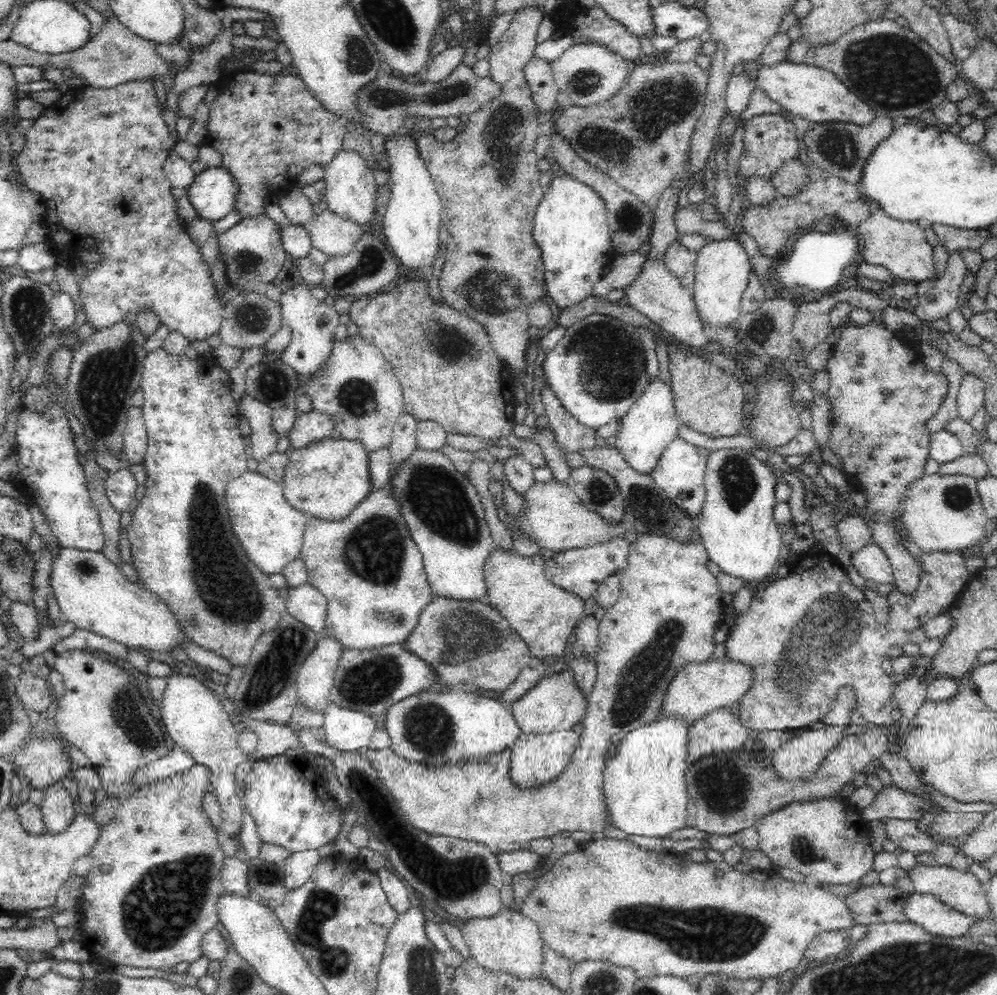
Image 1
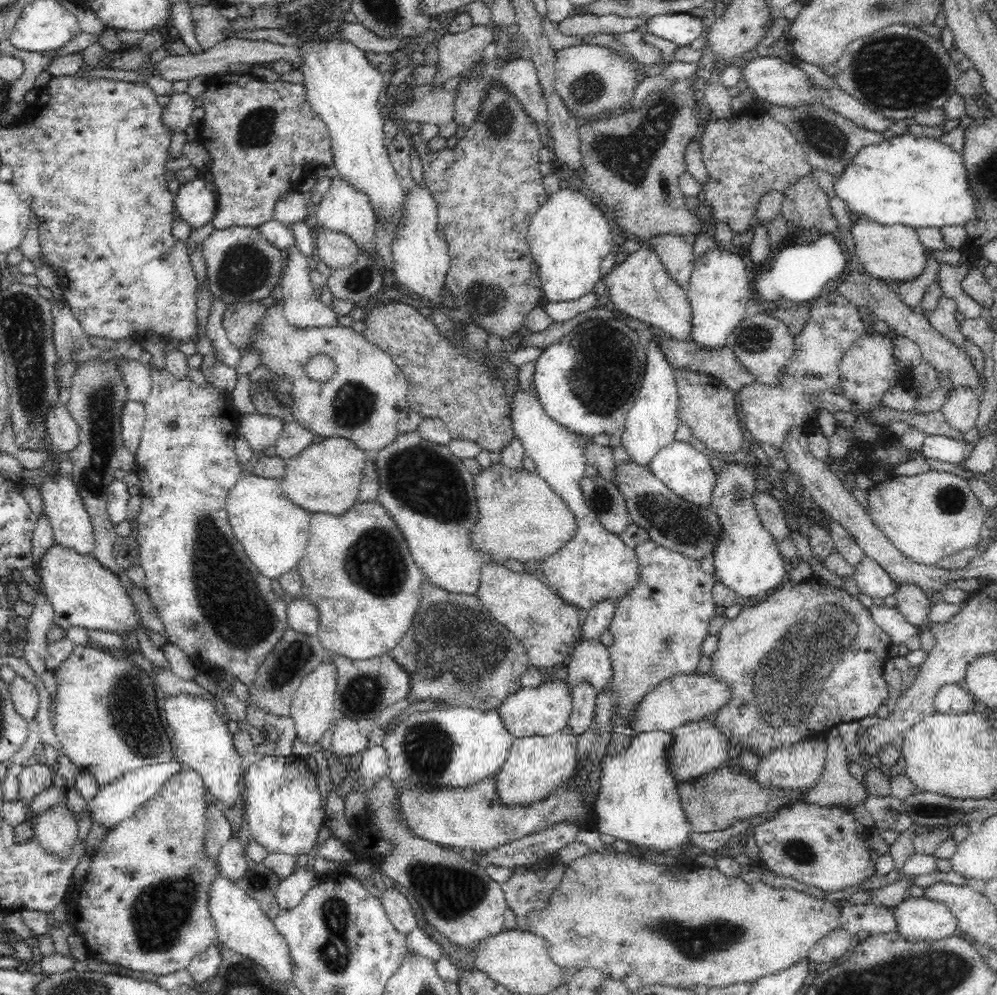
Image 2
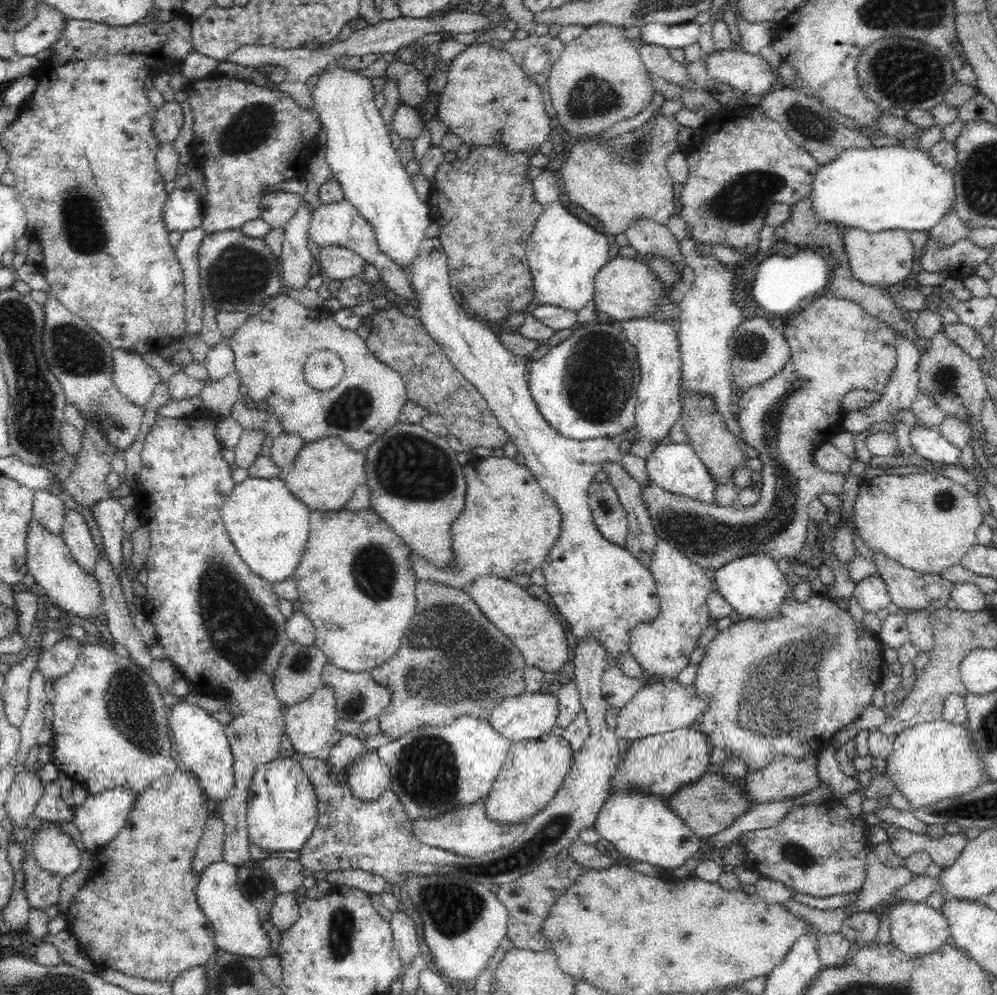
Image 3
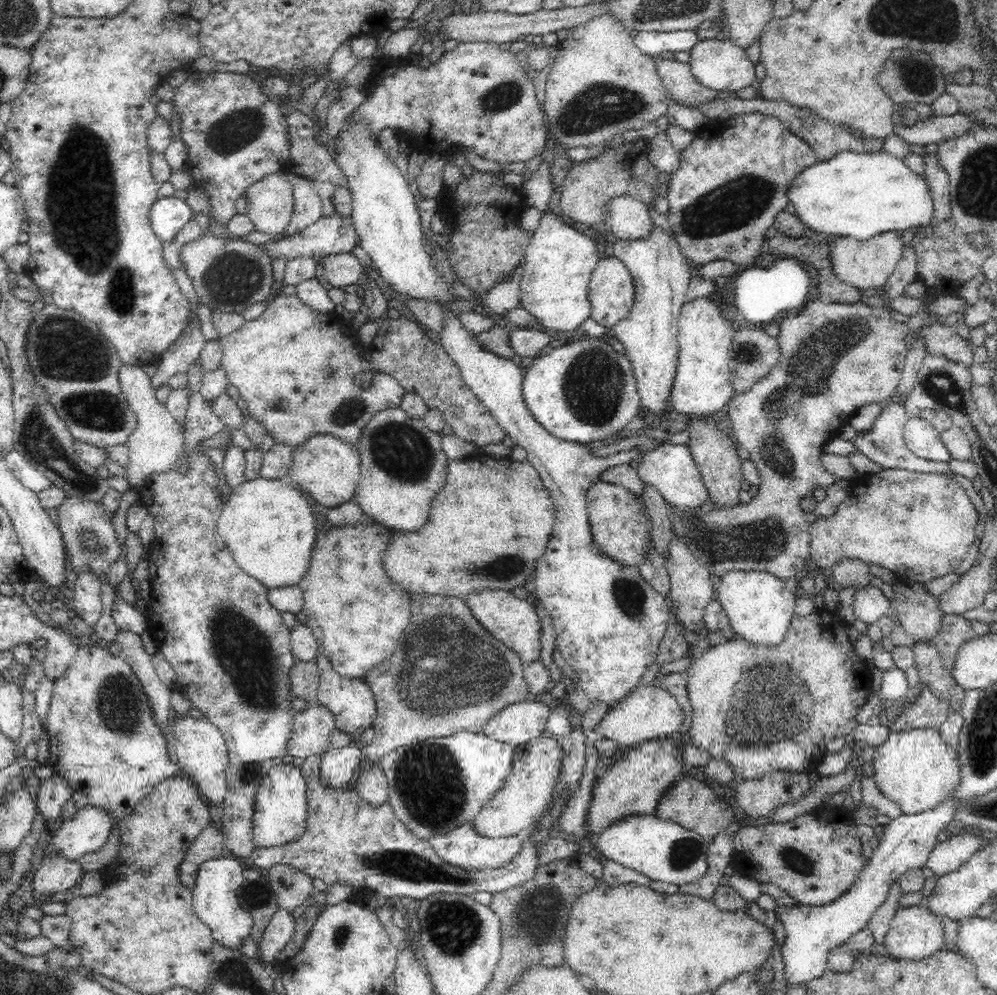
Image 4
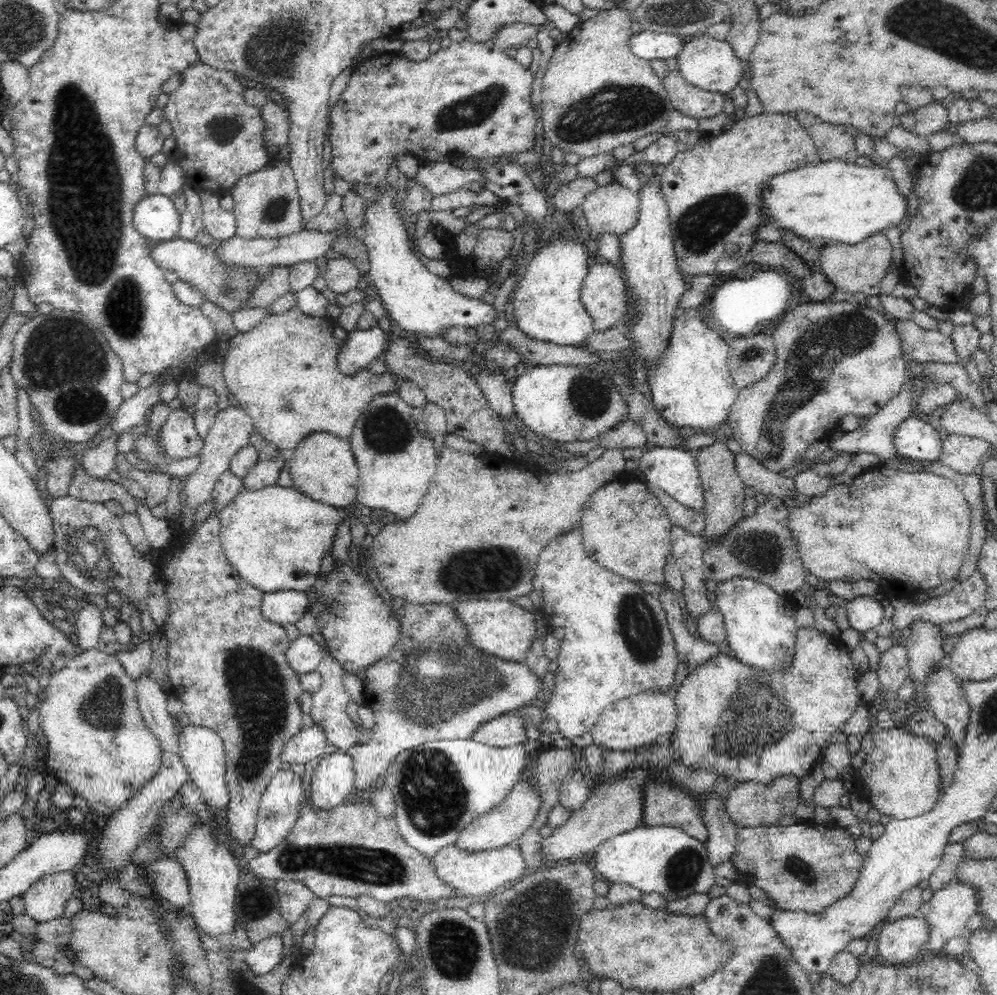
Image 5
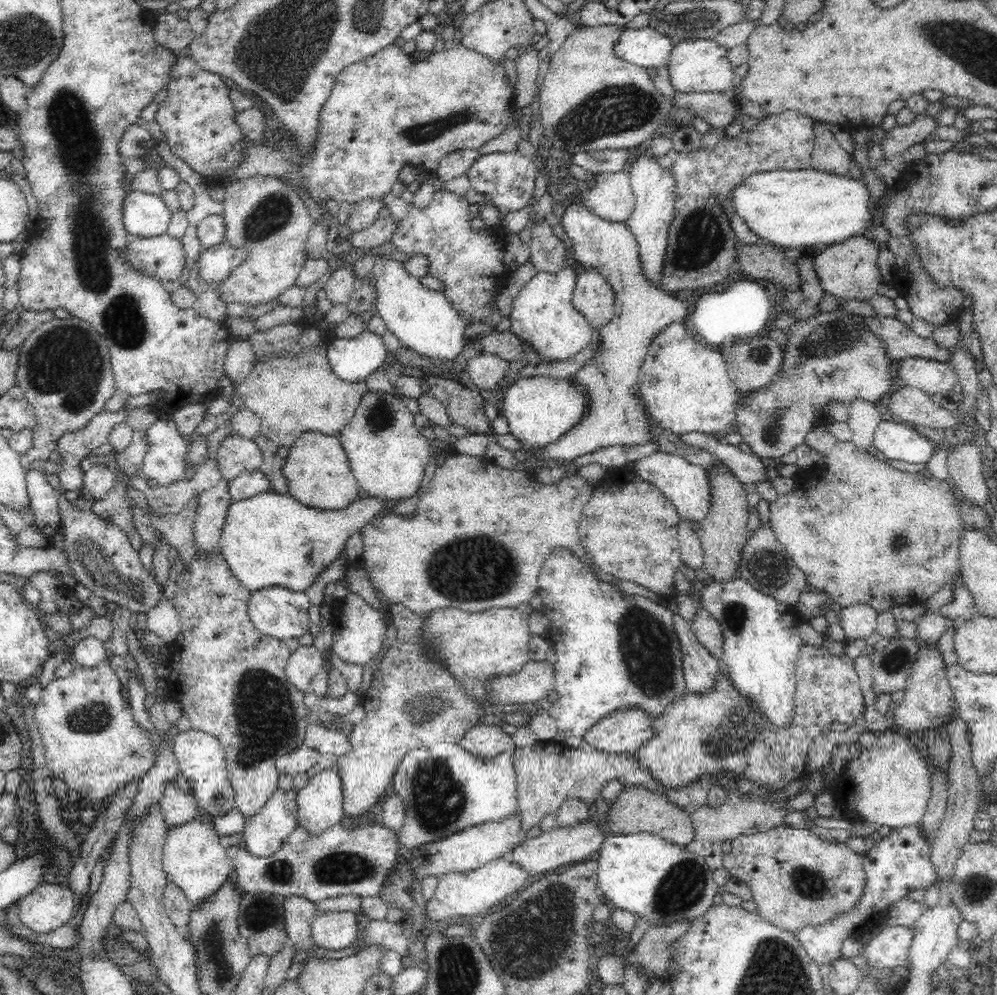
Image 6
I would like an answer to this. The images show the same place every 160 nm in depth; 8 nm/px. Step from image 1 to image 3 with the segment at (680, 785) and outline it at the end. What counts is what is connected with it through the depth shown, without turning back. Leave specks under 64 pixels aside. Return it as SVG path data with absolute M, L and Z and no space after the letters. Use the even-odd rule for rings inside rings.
M622 791L609 795L597 814L593 827L602 839L612 843L616 851L626 858L656 865L665 870L678 869L684 866L689 858L700 858L700 854L707 847L704 840L696 837L688 825L684 824L684 821L668 807L666 800L642 793L642 791L639 793L638 791Z

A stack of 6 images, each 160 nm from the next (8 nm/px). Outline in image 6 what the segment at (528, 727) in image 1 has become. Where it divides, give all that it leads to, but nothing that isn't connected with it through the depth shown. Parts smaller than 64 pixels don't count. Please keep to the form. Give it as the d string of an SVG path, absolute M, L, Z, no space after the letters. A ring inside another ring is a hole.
M483 725L472 728L457 746L477 760L492 760L504 751L510 751L514 745L513 738L498 727Z

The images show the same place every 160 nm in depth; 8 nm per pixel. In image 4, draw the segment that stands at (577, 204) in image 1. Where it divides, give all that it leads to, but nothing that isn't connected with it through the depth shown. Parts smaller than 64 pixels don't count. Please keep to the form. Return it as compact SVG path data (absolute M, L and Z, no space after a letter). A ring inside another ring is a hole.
M548 209L540 220L540 226L536 233L531 236L529 246L526 250L525 264L522 281L519 285L520 304L526 313L536 318L536 323L540 325L540 331L544 332L575 332L581 327L582 323L591 318L591 305L588 297L588 286L591 272L598 265L596 246L592 239L580 234L571 226L566 226L555 215L553 209Z

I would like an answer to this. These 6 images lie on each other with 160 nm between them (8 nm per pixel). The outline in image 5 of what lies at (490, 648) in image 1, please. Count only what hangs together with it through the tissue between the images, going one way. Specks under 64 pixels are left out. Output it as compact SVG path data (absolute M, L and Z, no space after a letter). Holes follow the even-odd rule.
M398 597L391 598L390 602L400 625L400 636L388 656L367 668L366 682L363 683L364 704L374 713L372 736L366 744L360 742L346 752L353 761L356 792L372 790L383 783L390 764L401 752L439 739L469 740L490 719L538 702L538 692L542 690L542 679L525 663L497 659L474 649L468 641L464 623L456 617L451 604L413 605Z

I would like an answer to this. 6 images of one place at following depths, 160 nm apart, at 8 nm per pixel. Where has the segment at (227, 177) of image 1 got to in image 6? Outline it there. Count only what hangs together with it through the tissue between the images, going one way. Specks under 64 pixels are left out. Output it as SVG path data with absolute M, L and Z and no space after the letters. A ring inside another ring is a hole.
M127 190L121 201L123 226L129 238L153 238L167 232L171 212L160 195Z

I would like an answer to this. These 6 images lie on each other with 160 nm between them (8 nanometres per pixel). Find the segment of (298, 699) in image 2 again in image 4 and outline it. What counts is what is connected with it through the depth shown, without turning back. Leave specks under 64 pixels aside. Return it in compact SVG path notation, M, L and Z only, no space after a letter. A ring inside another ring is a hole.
M318 704L311 705L306 712L294 716L287 754L294 759L323 755L327 752L333 730L335 730L333 715Z

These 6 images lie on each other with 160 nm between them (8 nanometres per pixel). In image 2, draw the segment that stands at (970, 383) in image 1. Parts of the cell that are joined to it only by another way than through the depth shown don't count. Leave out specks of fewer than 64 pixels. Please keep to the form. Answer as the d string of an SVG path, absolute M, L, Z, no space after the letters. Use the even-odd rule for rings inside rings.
M957 387L950 391L941 413L950 428L963 435L974 427L978 418L979 395L970 387Z

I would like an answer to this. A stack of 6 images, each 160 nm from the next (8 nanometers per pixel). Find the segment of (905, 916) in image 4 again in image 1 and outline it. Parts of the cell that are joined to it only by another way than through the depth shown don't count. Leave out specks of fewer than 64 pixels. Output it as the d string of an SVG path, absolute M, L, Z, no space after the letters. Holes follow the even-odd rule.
M916 892L907 898L903 913L926 932L946 938L967 937L968 927L974 923L972 917L948 908L934 895Z

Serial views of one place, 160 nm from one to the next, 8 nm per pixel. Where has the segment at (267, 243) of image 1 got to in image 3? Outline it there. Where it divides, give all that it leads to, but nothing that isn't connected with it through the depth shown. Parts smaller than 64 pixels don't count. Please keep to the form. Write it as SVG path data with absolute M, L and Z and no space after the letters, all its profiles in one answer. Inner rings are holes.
M226 230L205 235L197 253L201 294L205 305L216 311L247 312L252 304L263 305L267 300L274 299L283 293L279 260L273 256L264 239L246 237L240 230Z

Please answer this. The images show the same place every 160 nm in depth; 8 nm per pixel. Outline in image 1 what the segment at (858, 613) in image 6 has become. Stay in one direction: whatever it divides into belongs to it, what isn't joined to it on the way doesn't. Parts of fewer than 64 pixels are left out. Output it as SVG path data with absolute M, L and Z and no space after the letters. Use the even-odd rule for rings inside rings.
M873 542L851 556L851 563L864 580L876 584L892 584L893 572L885 552Z

